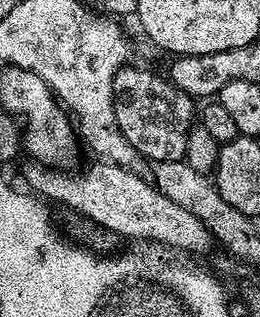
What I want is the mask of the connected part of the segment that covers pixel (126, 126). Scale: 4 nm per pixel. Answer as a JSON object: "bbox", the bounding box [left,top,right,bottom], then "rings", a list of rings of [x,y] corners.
{"bbox":[113,65,197,163],"rings":[[[134,65],[117,69],[117,77],[113,77],[113,105],[121,133],[144,160],[168,163],[186,156],[187,135],[197,119],[197,103],[192,95],[177,89],[166,74],[158,75],[147,67]]]}

